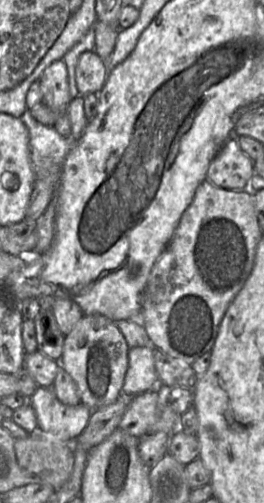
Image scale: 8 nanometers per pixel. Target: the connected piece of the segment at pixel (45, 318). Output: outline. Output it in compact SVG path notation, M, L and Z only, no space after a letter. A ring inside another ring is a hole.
M40 309L34 321L38 351L53 360L59 361L63 353L66 336L58 327L53 309Z

